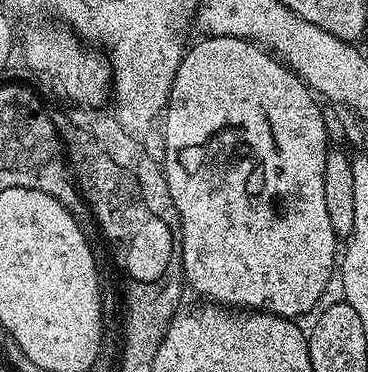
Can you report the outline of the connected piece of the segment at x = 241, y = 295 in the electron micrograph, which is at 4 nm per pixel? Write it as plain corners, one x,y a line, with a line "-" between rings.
210,36
207,38
200,38
200,41
196,45
189,47
185,51
182,62
178,66
176,71
176,77
172,83
172,89
168,95
168,107
162,117
162,131
164,134
164,159
162,161
163,172
166,180
166,184
169,187
170,195
174,200
174,215
180,219
180,260
184,263
182,267
182,276
186,281
187,287
192,288
200,296
205,296
205,301
211,302
216,306
227,306
233,310
255,310
258,312
269,312
275,316
286,316
289,318
301,318
320,299
324,296
324,291
328,288
328,283
333,282
334,273
338,268
338,246
336,250
336,243
338,243
338,237
334,230
334,227
330,224
329,213
326,211
325,205
325,167
326,158
330,149
330,139
327,134
327,128
323,124
323,118
325,113
320,110
321,101
317,99
311,88
288,67
287,64
281,62
273,53
263,49
258,44
253,44
250,40
243,40
242,38
230,38
229,36

